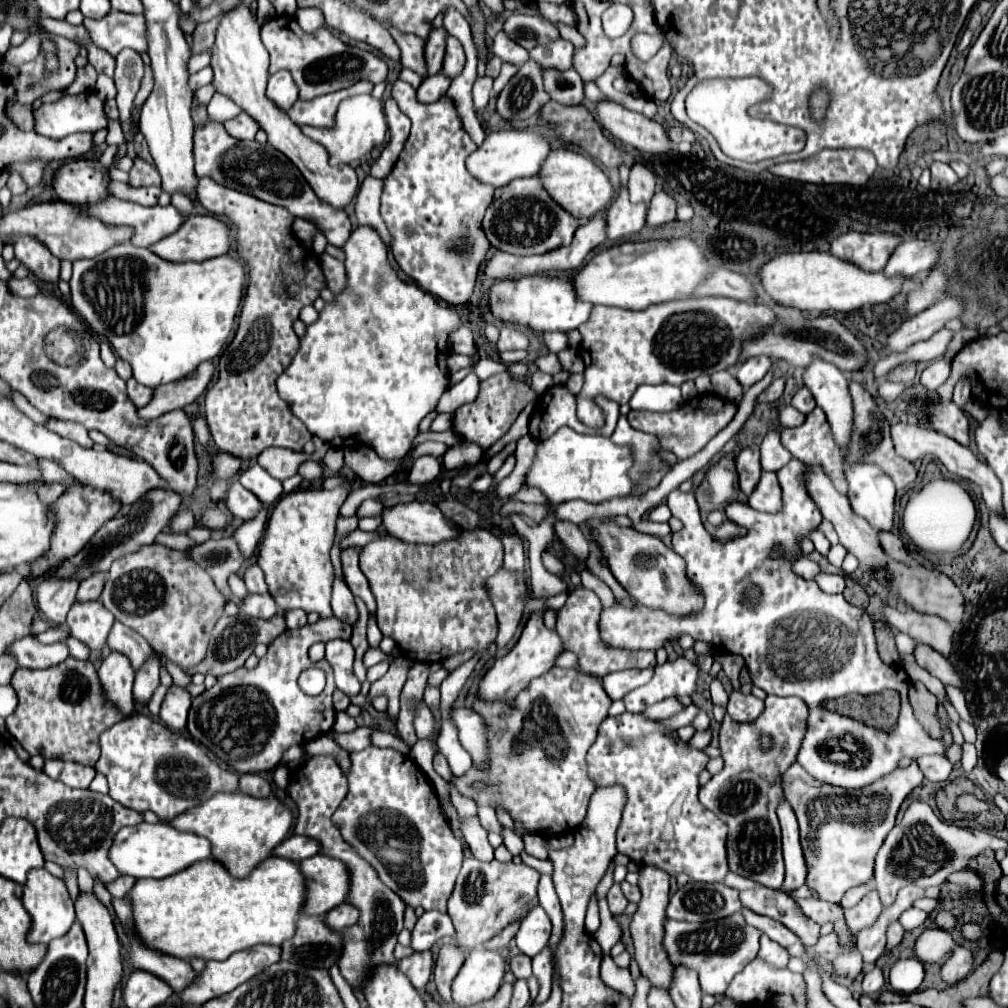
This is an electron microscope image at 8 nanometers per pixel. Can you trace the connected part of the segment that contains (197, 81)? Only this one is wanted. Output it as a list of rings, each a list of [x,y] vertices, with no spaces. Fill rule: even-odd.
[[[207,65],[205,69],[193,73],[193,77],[189,79],[189,85],[191,85],[193,91],[197,91],[199,87],[203,87],[203,85],[207,85],[207,83],[211,83],[211,81],[213,81],[213,71],[211,71],[211,67]]]

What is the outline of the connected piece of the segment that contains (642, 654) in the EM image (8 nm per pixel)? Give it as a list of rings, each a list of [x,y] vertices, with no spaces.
[[[573,589],[567,597],[567,603],[557,611],[557,635],[561,637],[565,649],[573,651],[577,655],[577,669],[581,669],[583,673],[589,673],[597,677],[604,677],[609,673],[630,669],[630,661],[636,659],[635,667],[638,669],[645,669],[656,666],[656,653],[651,650],[640,650],[636,654],[629,656],[627,662],[627,649],[614,649],[607,647],[601,641],[601,633],[599,633],[599,617],[601,617],[601,603],[599,597],[585,589]]]

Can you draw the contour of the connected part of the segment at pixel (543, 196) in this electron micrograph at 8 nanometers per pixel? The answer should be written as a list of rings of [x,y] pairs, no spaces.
[[[521,177],[495,191],[495,199],[483,217],[483,231],[491,247],[499,251],[513,255],[543,255],[557,247],[569,245],[575,229],[583,223],[585,221],[571,217],[567,211],[555,205],[555,201],[551,201],[537,177]]]

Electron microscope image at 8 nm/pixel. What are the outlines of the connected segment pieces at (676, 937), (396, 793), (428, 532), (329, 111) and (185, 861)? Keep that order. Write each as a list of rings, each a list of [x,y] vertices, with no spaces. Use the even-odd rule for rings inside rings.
[[[741,913],[731,917],[707,923],[683,923],[683,921],[665,921],[665,951],[673,965],[685,965],[699,973],[699,983],[705,993],[721,995],[725,993],[731,979],[749,965],[759,951],[761,933],[745,923]]]
[[[371,745],[359,753],[351,753],[351,763],[349,793],[333,815],[333,823],[343,833],[343,839],[377,869],[381,881],[399,893],[407,905],[421,905],[423,909],[447,913],[447,899],[453,893],[463,863],[463,847],[461,841],[453,837],[429,779],[409,755],[403,755],[397,749],[379,749]]]
[[[411,501],[385,507],[381,523],[387,533],[405,543],[441,543],[459,535],[459,531],[447,523],[445,515],[431,501]]]
[[[357,81],[355,85],[329,93],[329,95],[321,95],[315,97],[311,101],[303,101],[297,99],[295,105],[289,109],[289,117],[297,123],[297,125],[313,125],[313,127],[331,127],[335,121],[335,111],[337,105],[347,99],[357,95],[359,91],[371,91],[373,85],[369,81]]]
[[[143,821],[133,827],[123,827],[115,833],[113,843],[109,847],[109,859],[119,869],[119,873],[131,875],[135,879],[143,879],[143,877],[163,879],[207,857],[211,857],[211,845],[207,839],[197,837],[193,833],[179,833],[177,829],[165,823],[151,825]]]

